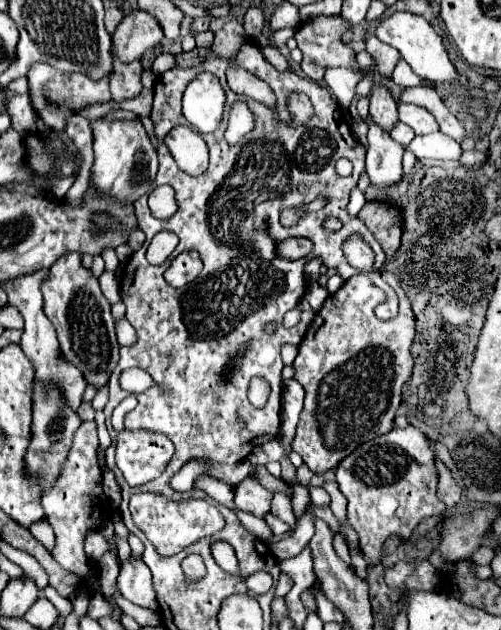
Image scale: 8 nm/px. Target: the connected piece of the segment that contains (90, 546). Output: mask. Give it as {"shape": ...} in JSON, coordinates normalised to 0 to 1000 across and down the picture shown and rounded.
{"shape":[[[186,846],[186,849],[178,849],[178,852],[170,856],[170,875],[174,875],[174,881],[178,881],[182,887],[190,887],[190,890],[194,890],[198,884],[206,884],[214,871],[218,871],[218,865],[214,865],[214,859],[206,856],[202,846]]]}

